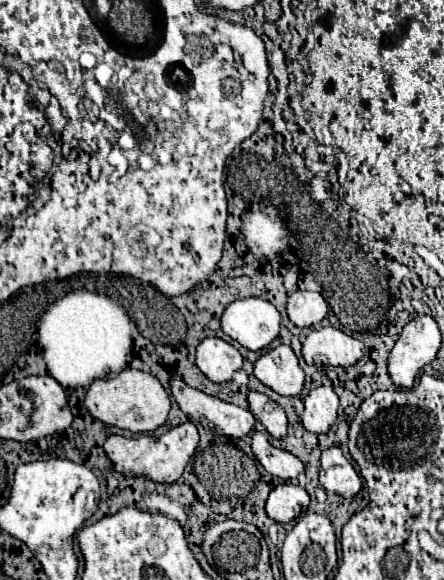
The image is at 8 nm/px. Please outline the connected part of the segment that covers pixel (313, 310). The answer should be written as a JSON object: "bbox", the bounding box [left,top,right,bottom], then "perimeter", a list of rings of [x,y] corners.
{"bbox":[287,292,327,328],"perimeter":[[[293,292],[287,302],[289,320],[299,328],[317,326],[327,316],[327,302],[319,292]]]}

